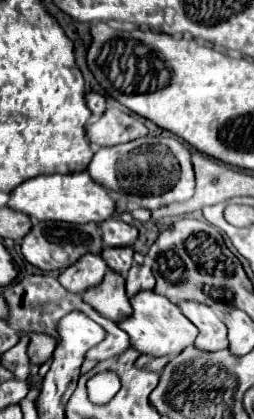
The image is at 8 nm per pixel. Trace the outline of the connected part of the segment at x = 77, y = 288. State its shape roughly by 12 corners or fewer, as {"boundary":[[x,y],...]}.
{"boundary":[[100,255],[80,257],[58,277],[70,293],[98,285],[108,265]]}

